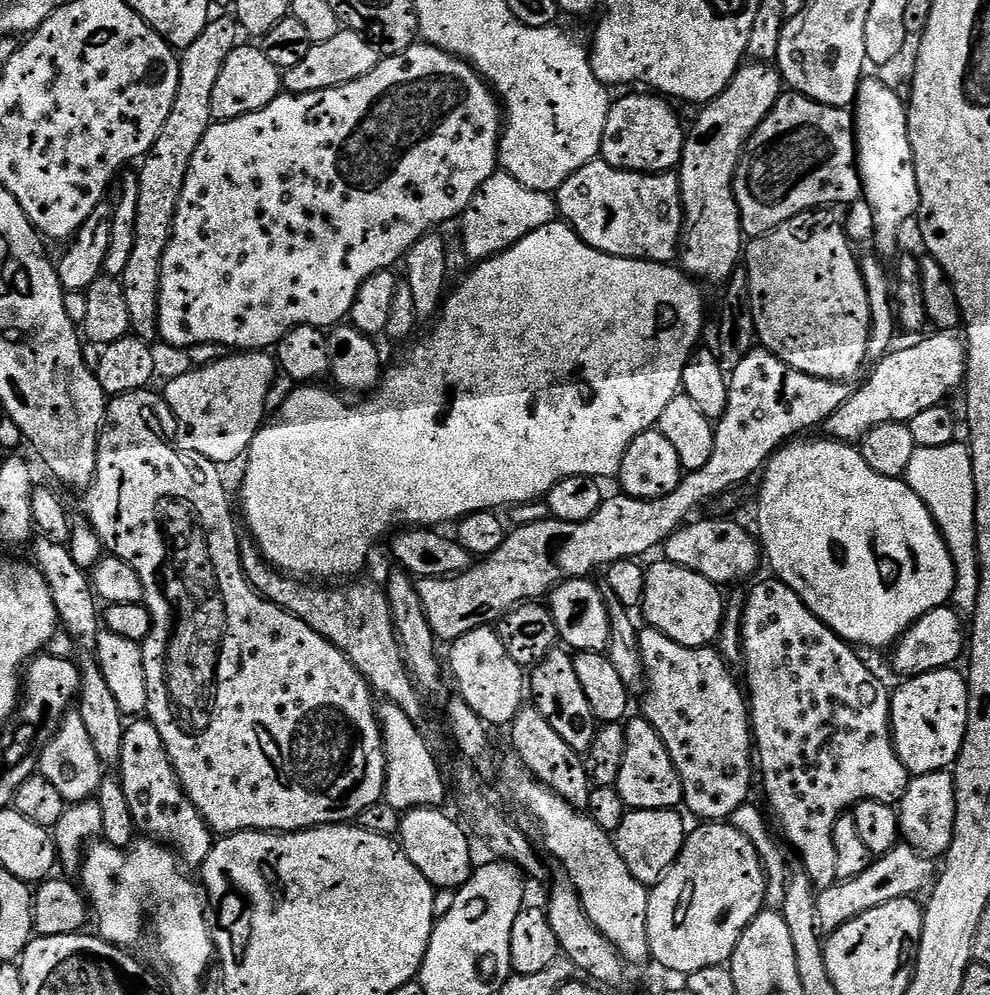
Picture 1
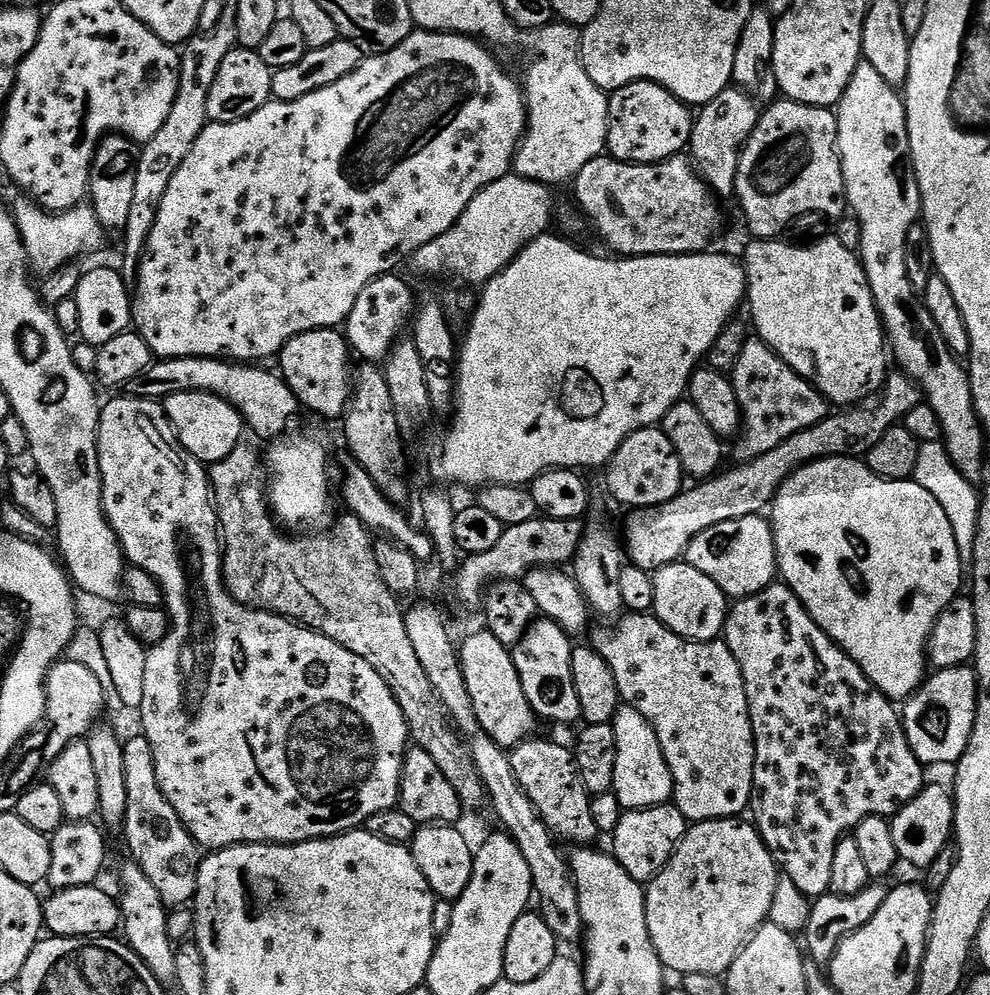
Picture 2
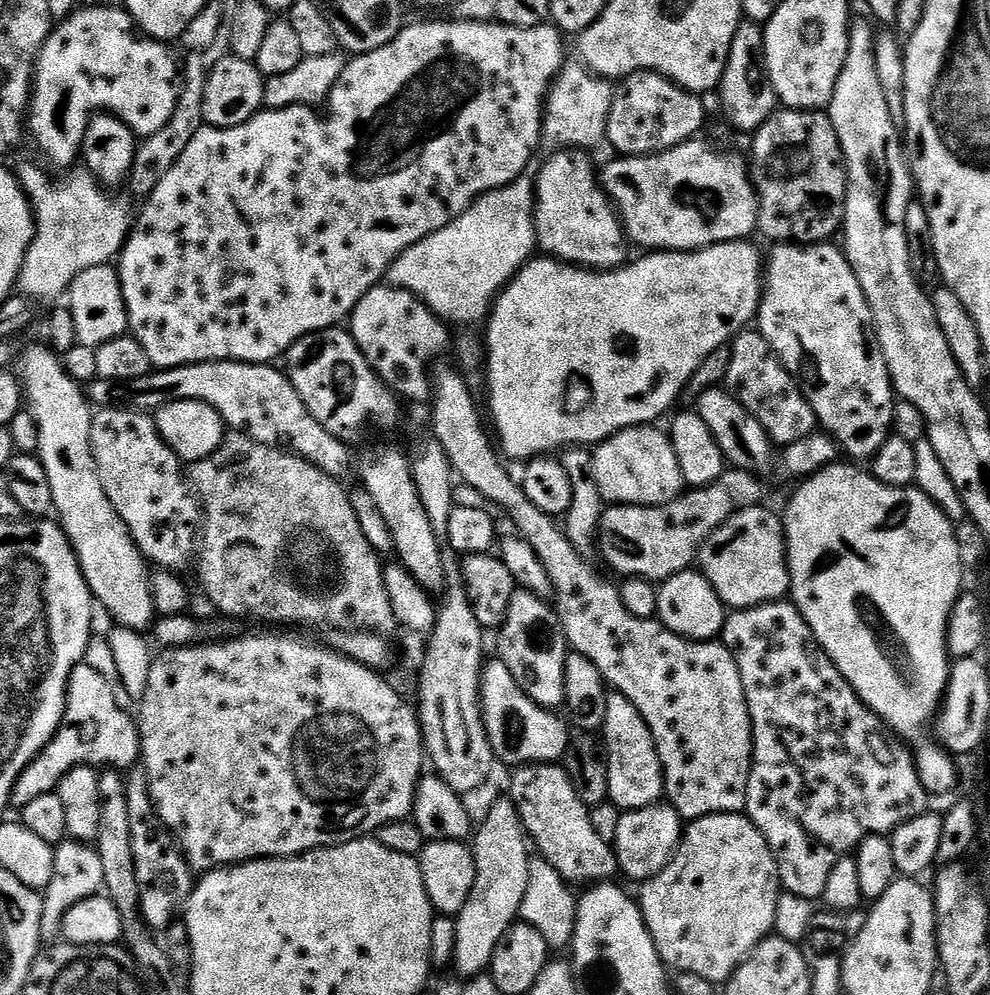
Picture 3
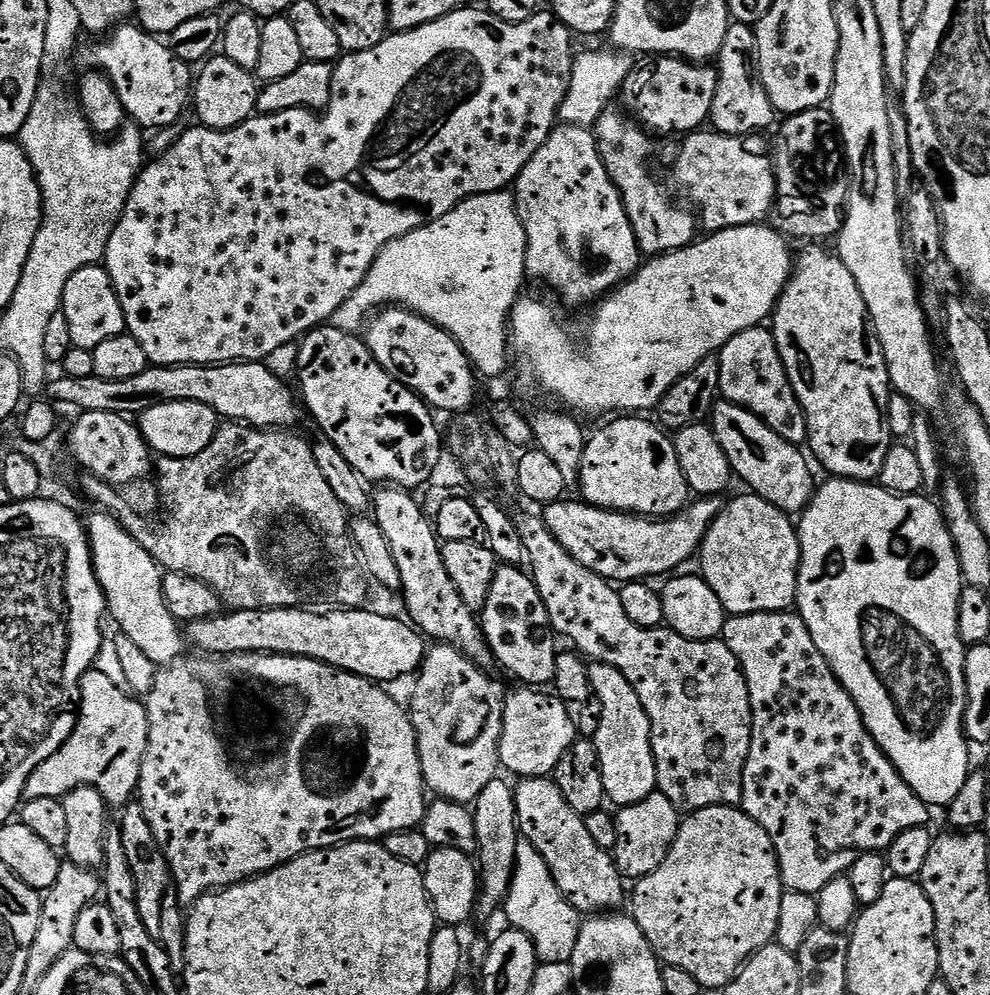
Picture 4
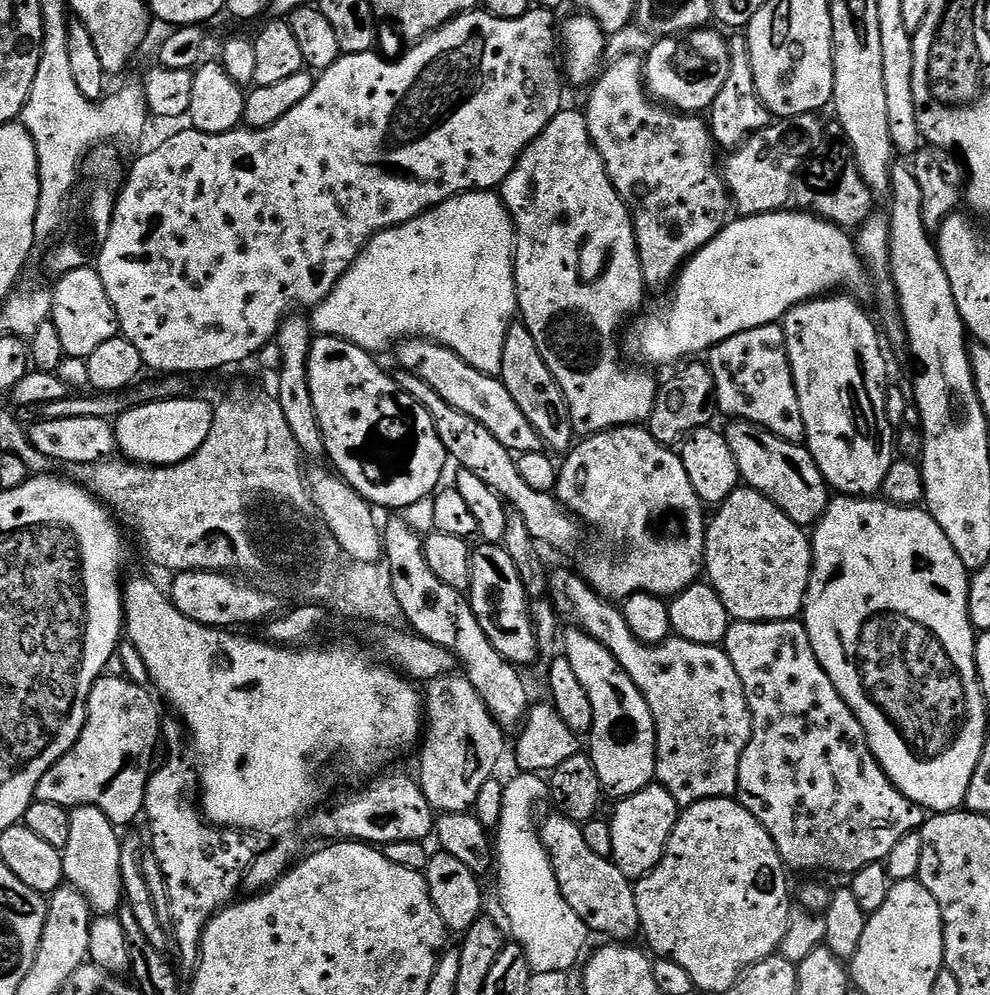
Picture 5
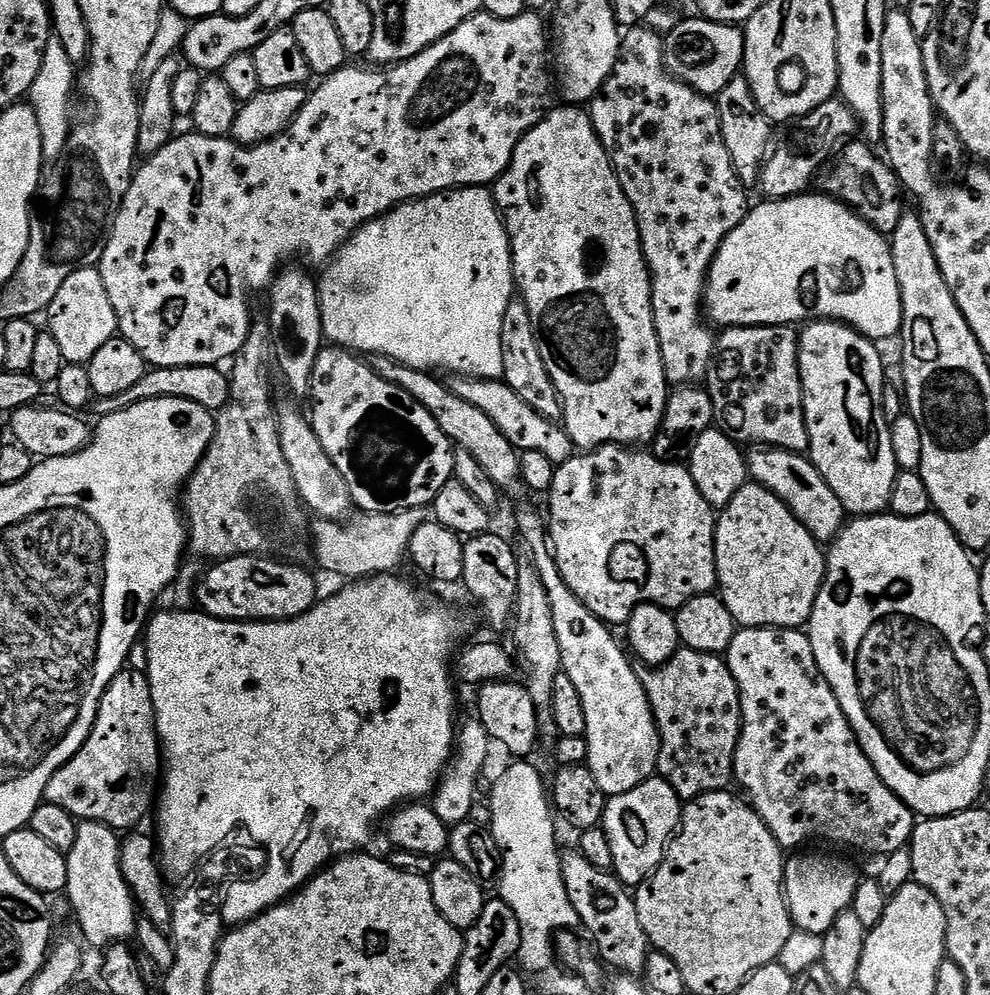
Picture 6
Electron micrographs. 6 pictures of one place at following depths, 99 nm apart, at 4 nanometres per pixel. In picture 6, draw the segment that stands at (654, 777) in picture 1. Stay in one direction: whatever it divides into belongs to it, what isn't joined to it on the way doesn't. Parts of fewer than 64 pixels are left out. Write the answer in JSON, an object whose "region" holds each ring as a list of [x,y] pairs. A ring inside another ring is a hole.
{"region":[[[520,508],[516,512],[516,528],[528,547],[525,548],[527,555],[532,557],[543,589],[549,595],[554,634],[561,651],[561,669],[570,682],[574,682],[582,698],[582,710],[586,710],[586,766],[594,774],[598,786],[602,786],[605,797],[626,794],[626,790],[634,790],[634,786],[653,779],[660,753],[660,733],[656,731],[656,719],[652,717],[652,707],[642,682],[636,677],[629,653],[622,644],[620,649],[619,642],[612,637],[613,629],[586,610],[574,590],[566,586],[548,543],[545,517],[532,508]]]}

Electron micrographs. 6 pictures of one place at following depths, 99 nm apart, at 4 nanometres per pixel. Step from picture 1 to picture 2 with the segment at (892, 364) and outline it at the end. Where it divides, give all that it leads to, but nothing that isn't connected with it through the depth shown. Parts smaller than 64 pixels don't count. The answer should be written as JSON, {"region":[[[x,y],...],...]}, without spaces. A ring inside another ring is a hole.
{"region":[[[896,370],[885,379],[882,395],[876,402],[877,404],[873,408],[852,406],[847,410],[833,411],[822,422],[818,422],[806,430],[798,430],[798,434],[786,438],[786,442],[774,446],[774,450],[766,450],[766,454],[762,454],[758,458],[737,463],[735,465],[737,468],[725,467],[712,479],[693,483],[691,485],[693,488],[685,487],[679,496],[675,496],[674,499],[668,500],[659,507],[644,506],[633,511],[636,513],[629,518],[628,525],[624,528],[624,536],[622,532],[622,544],[626,549],[627,559],[635,567],[644,568],[651,573],[655,573],[657,568],[665,568],[668,564],[677,563],[687,553],[693,538],[702,534],[702,530],[710,530],[710,526],[718,526],[718,522],[734,522],[734,518],[761,515],[771,505],[772,500],[776,497],[776,491],[780,489],[784,479],[793,476],[802,466],[815,460],[825,460],[831,456],[863,457],[872,449],[874,442],[878,442],[878,438],[887,428],[897,427],[903,421],[904,416],[910,414],[910,410],[914,410],[914,406],[918,406],[922,402],[922,393],[910,377]]]}

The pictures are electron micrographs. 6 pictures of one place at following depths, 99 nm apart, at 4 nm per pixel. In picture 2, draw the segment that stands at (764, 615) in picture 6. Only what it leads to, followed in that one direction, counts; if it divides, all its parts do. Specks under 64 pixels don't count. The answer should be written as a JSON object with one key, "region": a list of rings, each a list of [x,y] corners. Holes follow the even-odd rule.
{"region":[[[763,515],[734,518],[734,522],[718,522],[710,530],[702,530],[690,542],[686,562],[694,570],[702,570],[729,598],[753,596],[777,583],[776,547],[772,525]]]}

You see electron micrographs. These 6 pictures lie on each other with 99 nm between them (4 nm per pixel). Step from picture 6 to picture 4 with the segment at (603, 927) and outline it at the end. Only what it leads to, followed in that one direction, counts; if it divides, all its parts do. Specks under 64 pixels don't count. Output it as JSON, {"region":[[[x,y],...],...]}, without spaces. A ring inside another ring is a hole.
{"region":[[[530,776],[521,779],[514,789],[519,835],[529,840],[538,854],[542,854],[558,890],[567,896],[576,911],[581,914],[608,914],[623,909],[620,907],[626,904],[626,880],[616,867],[615,855],[590,838],[584,817],[570,807],[566,798],[562,798],[562,790],[558,790],[555,779]]]}

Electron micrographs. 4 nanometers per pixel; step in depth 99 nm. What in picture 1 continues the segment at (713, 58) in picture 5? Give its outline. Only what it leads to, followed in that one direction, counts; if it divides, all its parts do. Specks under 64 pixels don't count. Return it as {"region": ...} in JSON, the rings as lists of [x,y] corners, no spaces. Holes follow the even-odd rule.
{"region":[[[632,90],[629,96],[621,100],[613,99],[608,109],[606,118],[606,130],[602,130],[602,146],[600,156],[606,163],[615,168],[625,168],[628,172],[670,172],[679,165],[684,149],[686,135],[685,125],[680,125],[676,112],[671,108],[663,95],[653,94],[648,90]]]}

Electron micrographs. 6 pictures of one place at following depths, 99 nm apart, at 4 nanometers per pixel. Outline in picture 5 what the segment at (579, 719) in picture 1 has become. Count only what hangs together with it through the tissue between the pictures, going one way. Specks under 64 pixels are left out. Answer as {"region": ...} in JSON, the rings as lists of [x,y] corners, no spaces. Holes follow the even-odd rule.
{"region":[[[481,543],[479,547],[472,554],[472,587],[466,593],[478,618],[478,626],[482,626],[494,650],[498,650],[498,654],[505,656],[511,664],[532,664],[538,659],[538,647],[530,597],[524,589],[525,577],[504,546]]]}

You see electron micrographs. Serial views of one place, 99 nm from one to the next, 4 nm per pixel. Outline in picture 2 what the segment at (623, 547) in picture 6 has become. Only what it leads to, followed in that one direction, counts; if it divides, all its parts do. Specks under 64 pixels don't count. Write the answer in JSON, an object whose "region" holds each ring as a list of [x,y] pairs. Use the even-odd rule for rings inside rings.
{"region":[[[660,426],[643,428],[630,434],[630,438],[618,446],[614,458],[606,465],[607,472],[609,494],[620,504],[636,504],[632,506],[665,504],[680,495],[686,480],[682,462],[678,462],[678,454]]]}

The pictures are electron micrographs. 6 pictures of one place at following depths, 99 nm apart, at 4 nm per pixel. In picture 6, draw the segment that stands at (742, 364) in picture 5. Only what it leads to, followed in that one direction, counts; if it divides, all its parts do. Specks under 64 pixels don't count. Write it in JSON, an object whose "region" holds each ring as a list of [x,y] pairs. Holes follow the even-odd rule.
{"region":[[[762,324],[754,328],[723,329],[716,336],[713,365],[706,377],[720,431],[741,446],[752,444],[748,446],[807,453],[799,353],[800,337],[792,326]]]}

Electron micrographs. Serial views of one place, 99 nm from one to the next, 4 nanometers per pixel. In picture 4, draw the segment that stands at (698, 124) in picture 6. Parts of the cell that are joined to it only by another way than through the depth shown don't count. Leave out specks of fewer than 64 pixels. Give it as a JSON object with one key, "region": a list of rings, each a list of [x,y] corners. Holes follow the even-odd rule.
{"region":[[[609,106],[598,118],[594,126],[596,149],[624,200],[626,214],[630,218],[630,226],[634,230],[634,238],[641,253],[645,257],[655,258],[664,256],[667,252],[676,252],[679,248],[687,248],[698,236],[697,213],[691,207],[683,208],[668,193],[669,185],[659,184],[652,177],[652,172],[648,169],[648,159],[652,156],[653,137],[635,119],[629,118],[617,108]]]}

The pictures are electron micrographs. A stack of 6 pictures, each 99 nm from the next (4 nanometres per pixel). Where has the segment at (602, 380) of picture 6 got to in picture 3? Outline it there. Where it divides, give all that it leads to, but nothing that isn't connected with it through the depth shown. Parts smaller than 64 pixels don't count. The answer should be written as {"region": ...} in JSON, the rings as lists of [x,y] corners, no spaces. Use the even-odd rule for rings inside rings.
{"region":[[[556,150],[534,176],[536,242],[545,257],[593,270],[615,270],[625,263],[624,225],[604,193],[597,169],[580,150]]]}

